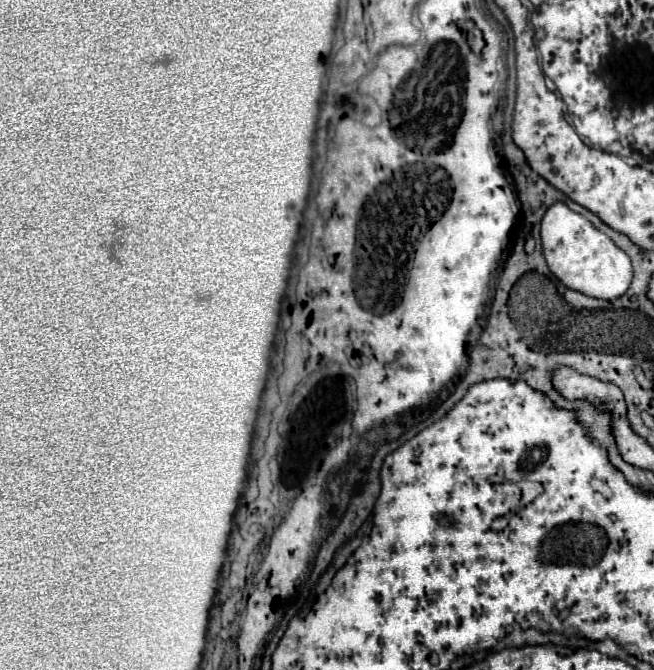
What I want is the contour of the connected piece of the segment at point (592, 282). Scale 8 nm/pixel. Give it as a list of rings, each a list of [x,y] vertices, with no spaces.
[[[565,203],[547,209],[541,221],[541,247],[551,273],[569,289],[597,299],[617,299],[631,283],[629,257],[601,231],[597,231],[583,215],[571,211]]]

